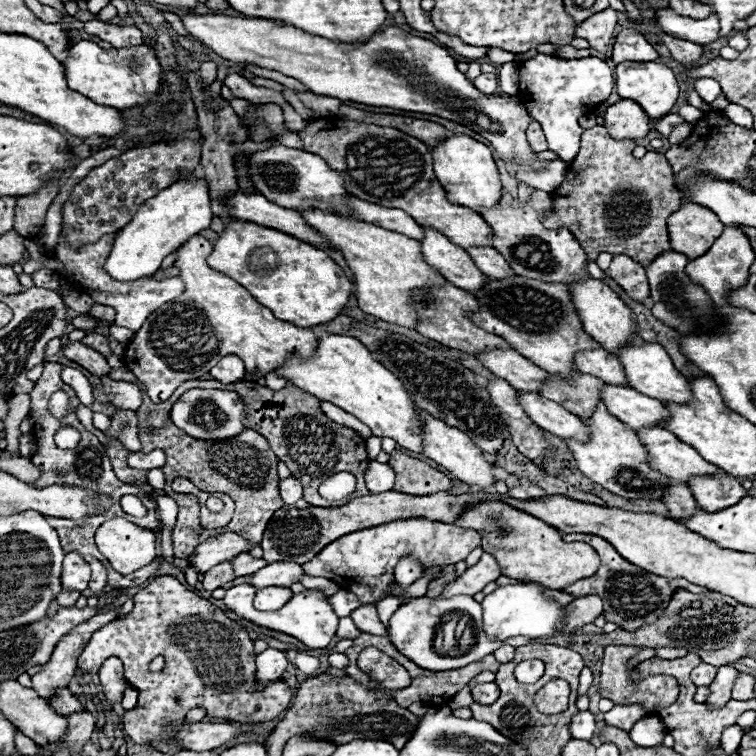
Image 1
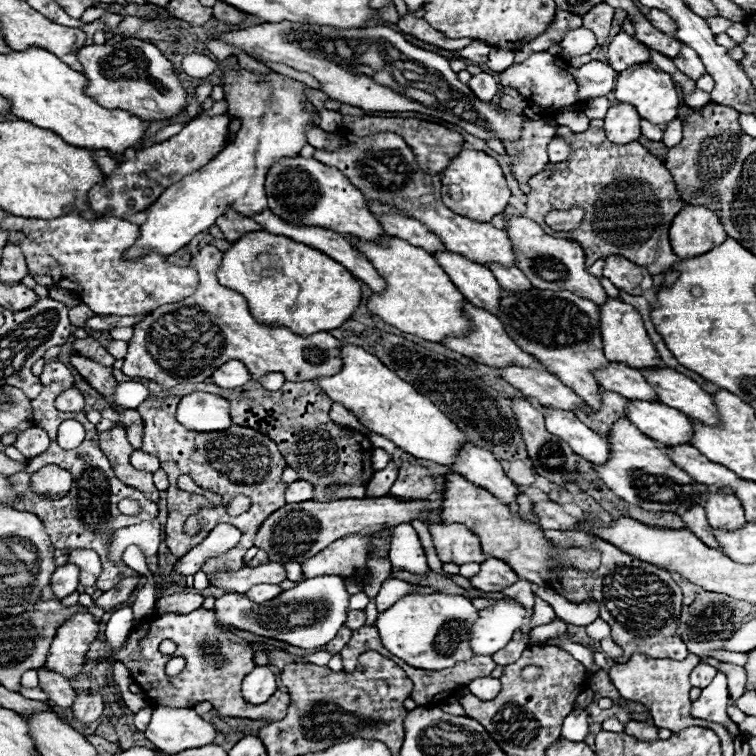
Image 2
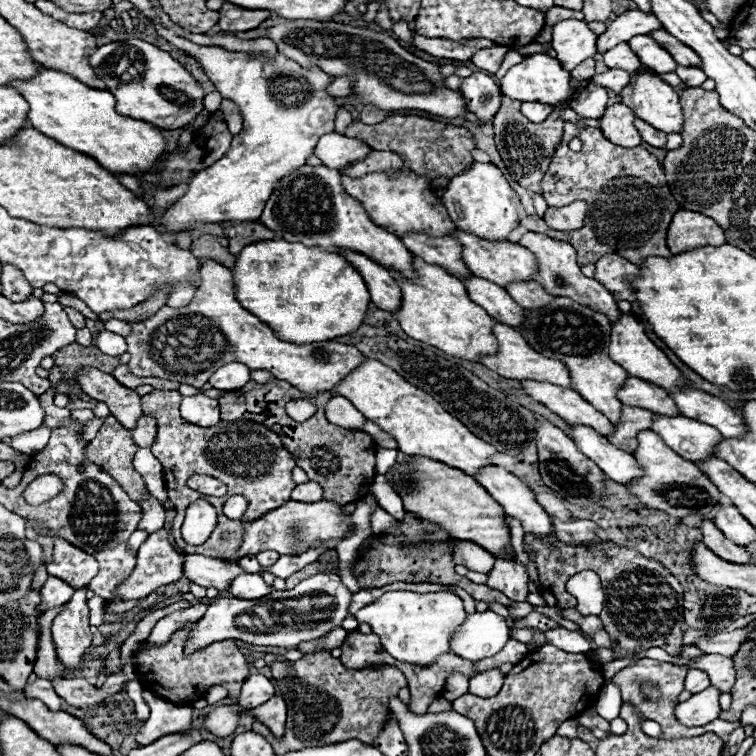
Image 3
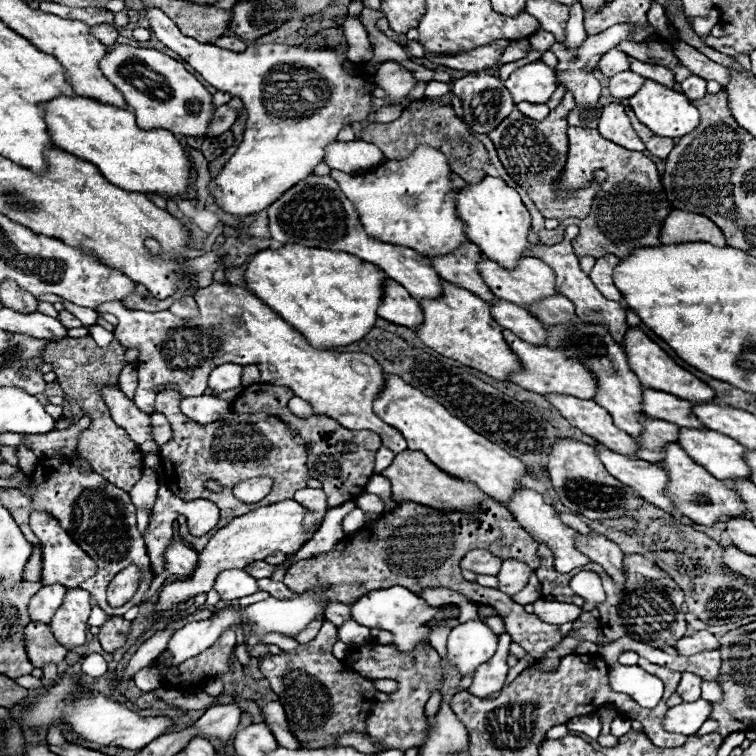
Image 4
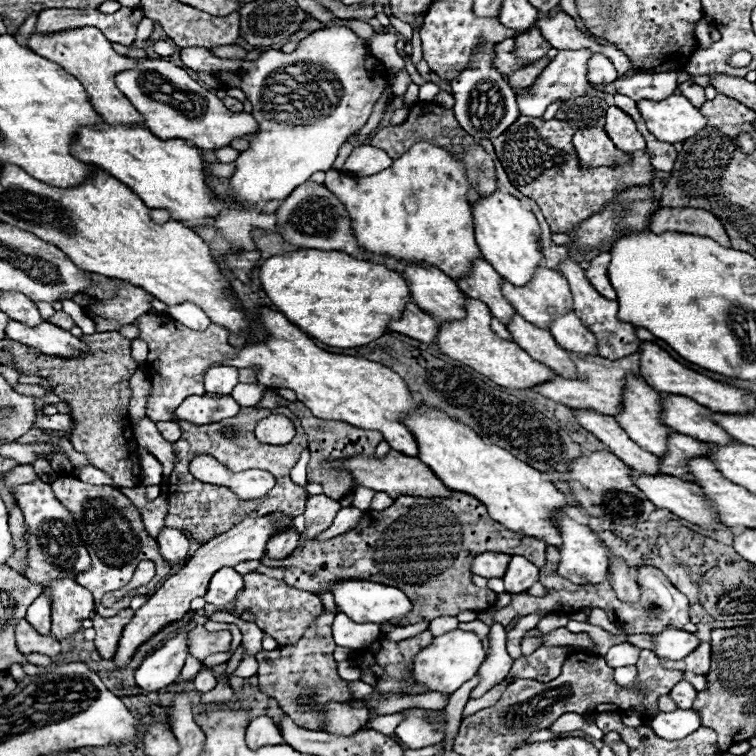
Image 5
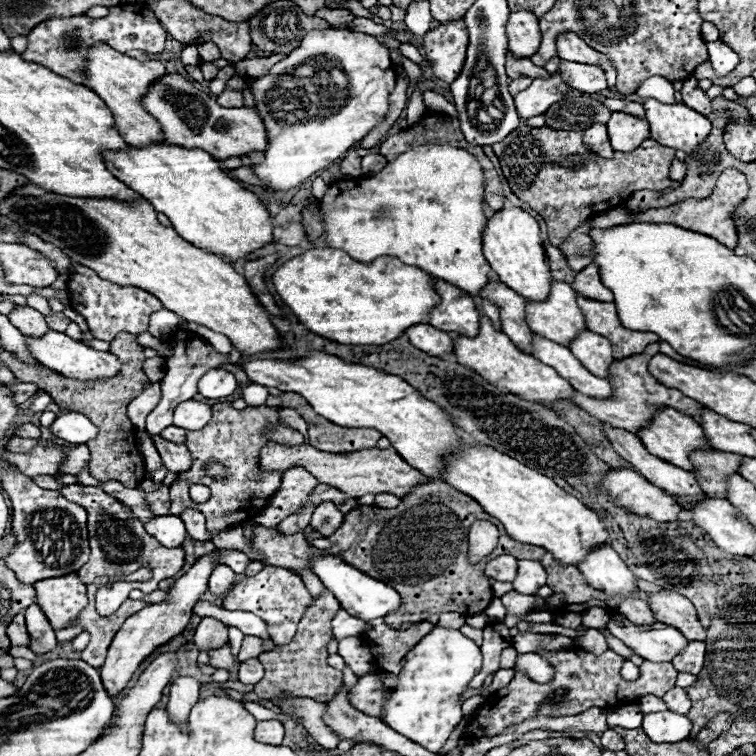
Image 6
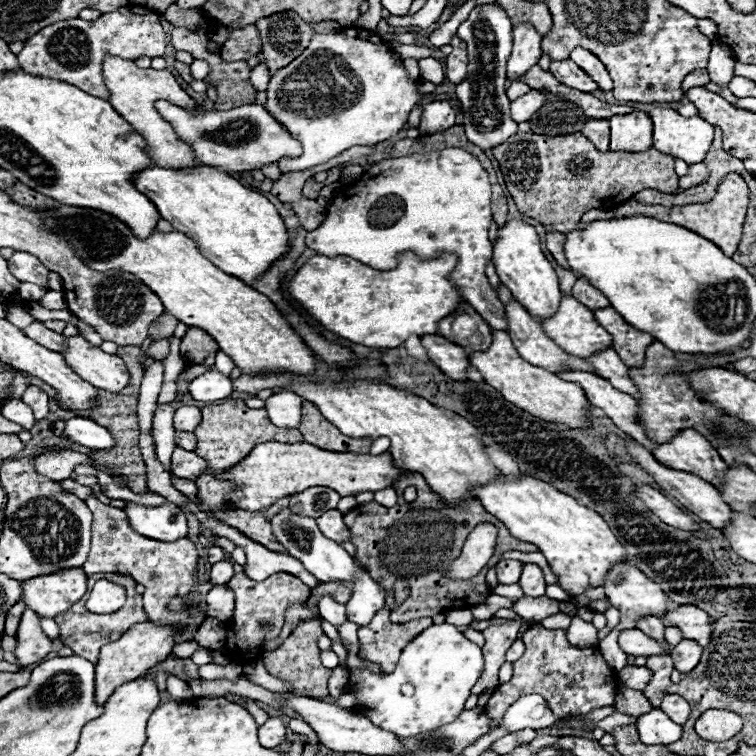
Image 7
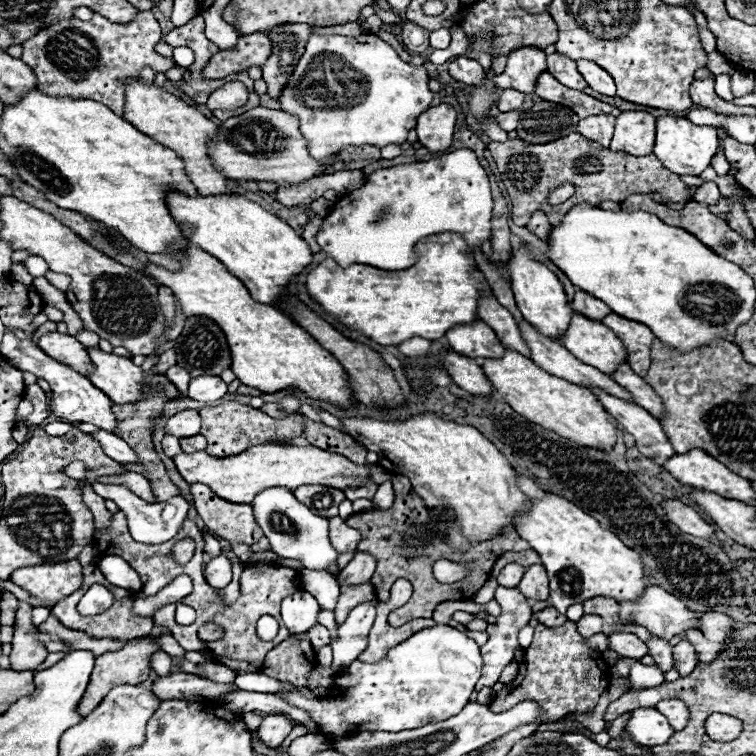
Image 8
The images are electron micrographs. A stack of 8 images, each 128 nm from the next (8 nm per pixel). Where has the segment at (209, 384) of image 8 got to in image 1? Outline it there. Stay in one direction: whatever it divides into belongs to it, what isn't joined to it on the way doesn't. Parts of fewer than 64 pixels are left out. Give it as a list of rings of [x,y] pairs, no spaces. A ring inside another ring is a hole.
[[[224,356],[212,370],[214,380],[220,380],[224,384],[232,384],[244,378],[244,362],[238,356]]]

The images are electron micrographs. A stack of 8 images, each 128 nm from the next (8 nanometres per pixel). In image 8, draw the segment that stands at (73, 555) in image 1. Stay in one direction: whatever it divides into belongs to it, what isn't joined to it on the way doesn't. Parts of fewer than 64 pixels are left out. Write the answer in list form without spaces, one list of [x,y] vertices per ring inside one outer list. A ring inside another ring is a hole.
[[[20,602],[16,612],[16,626],[14,626],[14,640],[12,640],[12,654],[10,664],[14,670],[36,670],[48,656],[44,642],[38,640],[38,628],[32,624],[32,606]]]

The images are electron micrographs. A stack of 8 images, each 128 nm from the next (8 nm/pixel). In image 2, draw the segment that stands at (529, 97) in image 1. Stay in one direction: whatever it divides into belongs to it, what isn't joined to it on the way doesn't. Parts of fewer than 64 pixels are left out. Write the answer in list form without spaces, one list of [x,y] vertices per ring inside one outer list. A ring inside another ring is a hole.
[[[536,52],[526,62],[512,64],[510,68],[506,68],[500,74],[500,82],[502,86],[514,88],[522,96],[526,96],[530,102],[538,104],[546,116],[556,116],[564,108],[578,108],[582,102],[590,98],[610,94],[614,90],[616,76],[618,72],[600,60],[592,60],[582,68],[574,68],[548,52]],[[554,136],[548,144],[548,154],[550,154],[550,162],[562,162],[568,160],[572,152],[572,144],[568,140],[564,140],[562,136]]]

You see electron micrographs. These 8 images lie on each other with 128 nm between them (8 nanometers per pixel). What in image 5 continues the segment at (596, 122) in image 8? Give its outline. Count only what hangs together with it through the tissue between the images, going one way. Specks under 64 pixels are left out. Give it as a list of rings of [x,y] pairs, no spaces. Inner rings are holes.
[[[584,128],[574,132],[574,148],[584,168],[620,166],[630,162],[630,154],[618,150],[602,128]]]

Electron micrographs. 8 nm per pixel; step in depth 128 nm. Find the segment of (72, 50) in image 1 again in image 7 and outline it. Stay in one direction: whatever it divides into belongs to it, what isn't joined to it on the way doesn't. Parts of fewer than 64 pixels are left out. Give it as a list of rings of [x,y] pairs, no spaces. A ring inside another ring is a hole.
[[[156,100],[156,110],[164,120],[168,120],[178,132],[178,136],[192,148],[194,156],[202,164],[218,164],[222,172],[252,172],[262,164],[278,162],[282,156],[298,156],[302,146],[282,128],[260,104],[244,104],[232,110],[186,110],[182,106],[170,104],[168,100]]]

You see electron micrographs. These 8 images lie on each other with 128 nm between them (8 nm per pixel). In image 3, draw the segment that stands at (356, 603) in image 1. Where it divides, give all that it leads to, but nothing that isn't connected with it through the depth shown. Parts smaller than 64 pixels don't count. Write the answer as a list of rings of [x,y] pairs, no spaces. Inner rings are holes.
[[[386,592],[376,602],[360,608],[356,612],[358,622],[372,626],[372,632],[380,636],[384,650],[400,662],[428,666],[438,660],[442,654],[452,654],[450,636],[466,620],[462,600],[452,592]]]

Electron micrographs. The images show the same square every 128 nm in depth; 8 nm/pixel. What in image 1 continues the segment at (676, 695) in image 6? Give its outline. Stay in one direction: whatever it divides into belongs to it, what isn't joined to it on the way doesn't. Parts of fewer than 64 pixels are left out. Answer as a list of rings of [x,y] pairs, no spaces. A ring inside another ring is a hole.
[[[702,662],[700,666],[696,666],[696,668],[692,670],[690,678],[692,678],[692,682],[694,682],[696,686],[710,686],[710,684],[714,682],[716,672],[718,672],[716,666],[710,666],[710,664],[704,664],[704,662]]]

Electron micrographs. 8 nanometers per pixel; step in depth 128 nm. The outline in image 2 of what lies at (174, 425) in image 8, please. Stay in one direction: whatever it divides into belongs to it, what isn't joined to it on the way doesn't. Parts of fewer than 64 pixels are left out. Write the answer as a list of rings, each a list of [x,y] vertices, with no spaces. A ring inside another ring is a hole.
[[[192,392],[180,398],[176,418],[194,432],[228,430],[232,426],[230,400],[208,392]]]

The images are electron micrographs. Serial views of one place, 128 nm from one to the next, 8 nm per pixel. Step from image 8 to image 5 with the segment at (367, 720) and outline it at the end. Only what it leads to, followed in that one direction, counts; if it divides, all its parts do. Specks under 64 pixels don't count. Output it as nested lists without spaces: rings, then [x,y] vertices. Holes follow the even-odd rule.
[[[458,628],[434,638],[430,648],[424,648],[422,652],[418,652],[414,660],[414,678],[416,678],[416,684],[426,684],[430,690],[452,694],[464,682],[476,676],[484,658],[486,658],[486,652],[484,652],[482,640],[474,632],[466,632]],[[408,708],[404,710],[406,718],[398,724],[396,728],[396,736],[400,736],[400,742],[406,748],[426,748],[426,746],[434,746],[438,742],[442,742],[444,738],[444,726],[440,730],[434,730],[426,720],[424,720],[424,712],[422,708]]]

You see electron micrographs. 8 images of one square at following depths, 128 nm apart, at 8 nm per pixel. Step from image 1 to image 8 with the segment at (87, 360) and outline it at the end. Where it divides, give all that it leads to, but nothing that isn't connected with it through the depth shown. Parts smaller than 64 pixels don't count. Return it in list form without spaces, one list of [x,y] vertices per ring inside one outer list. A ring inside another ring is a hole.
[[[260,444],[230,458],[214,458],[204,450],[194,454],[180,452],[178,456],[174,456],[174,464],[188,484],[202,482],[210,486],[216,492],[216,496],[222,496],[224,500],[230,500],[234,504],[252,504],[258,492],[274,486],[282,486],[288,490],[294,490],[302,484],[322,484],[338,490],[360,486],[372,478],[374,468],[374,464],[354,464],[346,456],[326,452],[310,444]]]

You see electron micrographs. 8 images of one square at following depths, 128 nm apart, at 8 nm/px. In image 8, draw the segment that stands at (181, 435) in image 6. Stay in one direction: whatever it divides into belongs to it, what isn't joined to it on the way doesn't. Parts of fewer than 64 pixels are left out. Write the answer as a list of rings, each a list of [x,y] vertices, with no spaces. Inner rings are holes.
[[[200,434],[190,436],[190,438],[180,438],[180,446],[184,452],[192,454],[192,452],[200,452],[206,448],[206,438],[202,438]]]

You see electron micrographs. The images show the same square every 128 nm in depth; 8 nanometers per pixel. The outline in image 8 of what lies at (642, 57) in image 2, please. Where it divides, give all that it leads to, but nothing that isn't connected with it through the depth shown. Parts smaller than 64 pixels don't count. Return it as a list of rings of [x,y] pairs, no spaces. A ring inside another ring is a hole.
[[[550,54],[548,56],[548,72],[564,86],[574,88],[574,90],[584,90],[586,88],[586,80],[580,76],[580,72],[576,70],[574,60],[560,56],[560,54]]]

